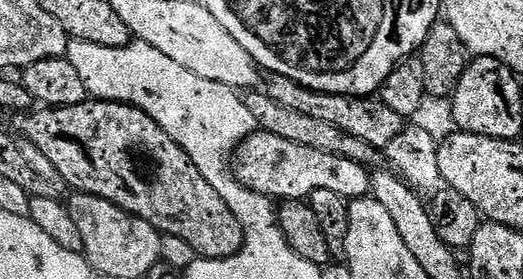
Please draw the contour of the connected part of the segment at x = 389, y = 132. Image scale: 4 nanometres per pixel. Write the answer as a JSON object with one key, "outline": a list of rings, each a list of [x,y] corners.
{"outline":[[[291,77],[266,78],[263,87],[269,95],[279,96],[281,104],[287,109],[293,109],[298,113],[303,113],[304,116],[315,117],[316,120],[322,120],[326,124],[335,125],[343,133],[357,137],[378,149],[391,145],[391,141],[407,126],[407,119],[400,116],[399,113],[395,113],[395,110],[391,109],[379,97],[313,91],[310,87],[304,87],[295,81],[291,81]]]}

